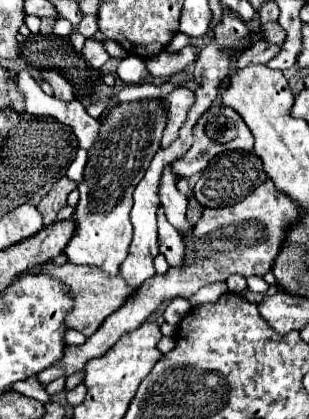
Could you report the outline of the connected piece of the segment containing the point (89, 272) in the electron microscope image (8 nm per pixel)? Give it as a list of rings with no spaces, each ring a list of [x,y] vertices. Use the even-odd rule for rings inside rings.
[[[50,262],[48,266],[38,264],[36,268],[30,268],[30,272],[26,272],[26,274],[36,274],[36,272],[44,272],[44,270],[50,276],[54,276],[56,280],[60,280],[62,284],[66,284],[74,306],[68,312],[68,316],[64,318],[64,324],[66,324],[66,328],[78,330],[84,336],[90,336],[100,326],[100,322],[108,314],[112,314],[112,310],[118,310],[118,306],[124,304],[124,298],[128,298],[128,294],[132,294],[132,290],[134,290],[130,286],[124,286],[124,280],[120,276],[104,278],[104,274],[100,274],[100,270],[92,270],[92,266],[72,266],[70,262],[66,262],[62,266],[58,266],[54,262]]]

